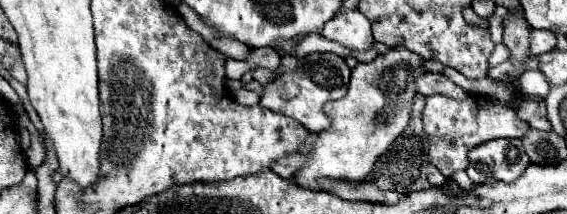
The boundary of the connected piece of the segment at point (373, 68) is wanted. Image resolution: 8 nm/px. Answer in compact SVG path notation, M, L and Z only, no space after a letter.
M395 46L371 62L359 62L353 68L347 94L341 100L325 104L325 114L331 118L331 126L317 134L309 160L295 174L297 184L319 190L317 178L351 182L365 180L377 158L383 156L397 136L407 128L415 96L415 78L425 74L423 64L425 60L405 46Z

